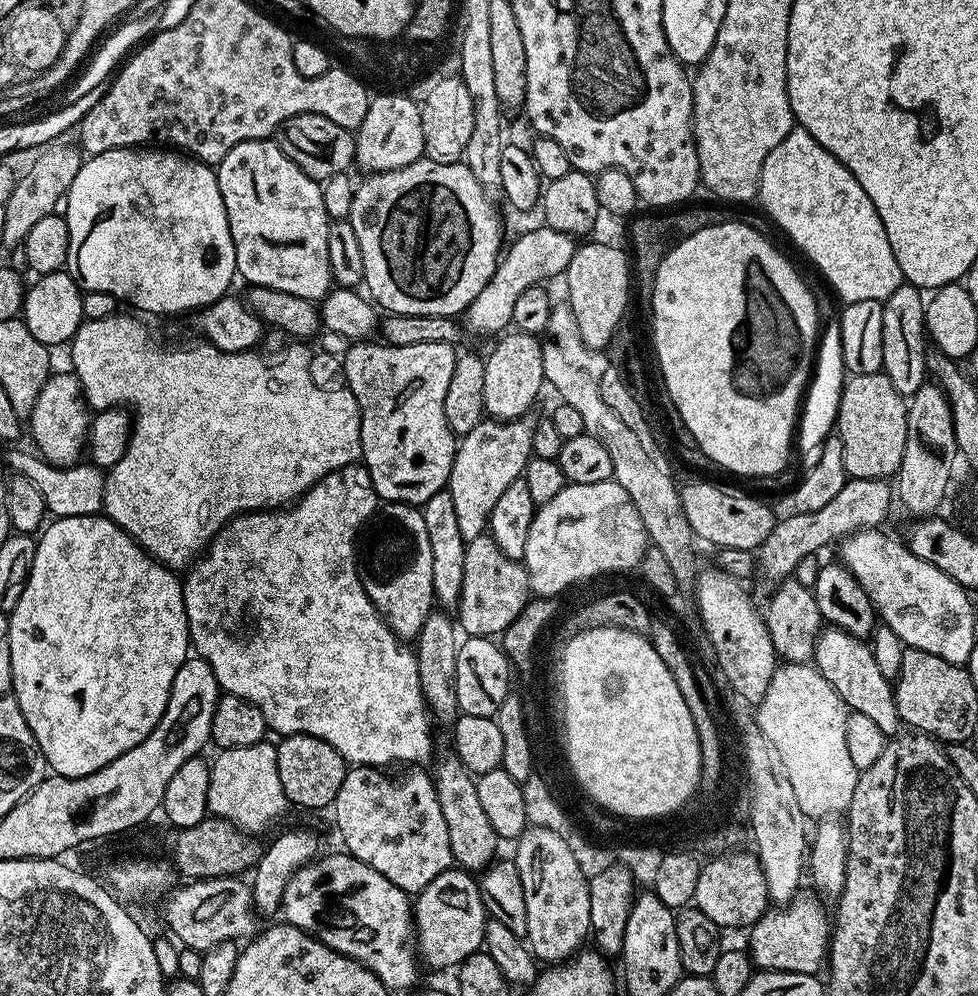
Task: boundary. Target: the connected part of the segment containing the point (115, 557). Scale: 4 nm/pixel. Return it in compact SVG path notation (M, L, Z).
M99 514L56 518L39 533L36 540L34 562L30 566L22 598L18 598L18 606L14 606L14 610L8 616L8 641L12 689L49 769L58 776L89 776L102 770L102 766L114 762L114 758L126 754L126 750L138 746L138 742L145 740L150 730L158 726L166 710L166 702L174 686L174 674L178 674L178 670L190 656L188 619L184 609L184 585L181 577L173 569L167 568L165 564L145 552L144 547L133 536L126 534L126 530L122 530L107 516Z

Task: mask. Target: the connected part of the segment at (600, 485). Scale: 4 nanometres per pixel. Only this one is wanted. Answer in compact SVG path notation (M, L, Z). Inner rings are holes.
M603 480L602 482L590 482L589 484L569 484L565 483L564 489L561 490L550 502L539 505L536 509L536 516L530 522L530 534L526 534L526 550L522 561L525 570L529 576L529 586L536 596L555 596L559 597L560 592L567 590L571 584L580 584L583 580L588 580L591 576L600 576L603 572L620 572L623 568L635 569L640 560L650 547L649 538L646 529L643 528L642 518L639 517L638 510L634 502L631 501L630 495L622 486L616 484L615 480Z

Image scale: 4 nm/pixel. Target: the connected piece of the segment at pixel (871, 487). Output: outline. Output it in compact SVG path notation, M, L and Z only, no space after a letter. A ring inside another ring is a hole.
M849 479L842 490L822 510L813 512L793 511L792 516L777 519L770 530L766 542L758 549L760 568L773 582L779 582L795 573L798 562L802 558L817 555L827 544L835 545L846 536L855 532L865 532L868 528L879 529L880 524L888 516L888 511L894 508L894 488L887 479L883 480L853 480Z

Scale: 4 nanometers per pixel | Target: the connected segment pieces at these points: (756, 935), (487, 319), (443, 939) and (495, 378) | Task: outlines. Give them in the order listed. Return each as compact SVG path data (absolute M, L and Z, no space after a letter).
M797 895L796 899L787 906L776 906L764 913L762 919L753 924L747 933L747 951L752 957L752 963L757 969L773 972L793 972L794 974L817 975L825 967L830 956L830 912L824 909L825 901L819 895Z
M545 224L538 226L520 235L509 250L507 247L490 282L474 298L474 302L468 305L468 311L464 314L464 324L468 330L470 328L478 334L494 334L493 336L503 333L512 323L515 300L523 290L567 271L570 259L578 247L577 241L574 242L575 237L571 233L556 231Z
M459 866L447 868L430 886L426 886L414 900L414 939L416 950L421 961L424 960L432 968L452 968L464 963L467 956L481 951L484 947L484 926L490 917L484 910L480 897L480 885L477 877L471 871L465 871Z
M512 330L501 335L496 341L498 342L493 346L492 353L487 353L484 361L486 366L486 378L482 389L484 410L493 420L519 420L529 415L528 411L535 406L540 391L546 388L542 340L540 336Z

